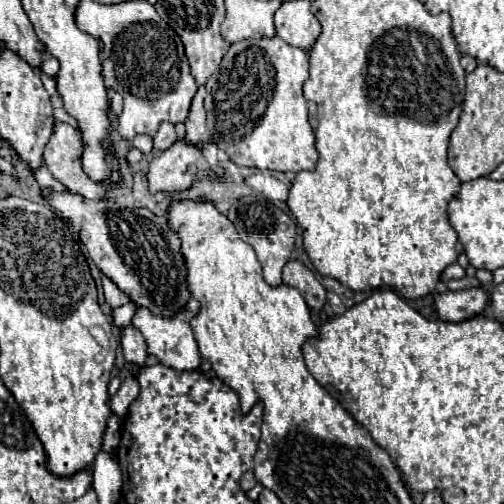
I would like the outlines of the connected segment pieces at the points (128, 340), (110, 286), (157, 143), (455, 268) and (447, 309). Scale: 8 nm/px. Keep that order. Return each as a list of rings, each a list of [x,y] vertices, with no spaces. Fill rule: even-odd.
[[[126,325],[122,327],[122,353],[124,353],[124,359],[132,365],[144,365],[146,359],[148,359],[148,351],[146,351],[146,345],[144,345],[144,337],[142,333],[134,327],[134,325]]]
[[[102,275],[102,289],[104,289],[104,297],[110,303],[110,307],[120,307],[130,301],[106,275]]]
[[[162,123],[160,131],[158,131],[156,137],[154,137],[154,149],[164,151],[164,149],[170,149],[174,143],[176,143],[174,125],[172,125],[172,123]]]
[[[455,262],[448,266],[441,274],[440,279],[446,282],[451,279],[460,279],[466,275],[465,269]]]
[[[480,287],[462,291],[444,291],[434,295],[434,311],[442,321],[464,321],[480,315],[486,307],[486,293]]]

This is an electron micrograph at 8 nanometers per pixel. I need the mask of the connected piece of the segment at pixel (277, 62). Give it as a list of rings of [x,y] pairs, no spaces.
[[[280,37],[244,39],[232,43],[224,55],[220,69],[206,83],[206,111],[208,129],[212,131],[212,141],[224,149],[236,165],[256,167],[260,171],[312,171],[318,161],[314,147],[314,131],[308,123],[306,99],[302,95],[302,85],[308,79],[308,53],[294,45],[288,45]]]

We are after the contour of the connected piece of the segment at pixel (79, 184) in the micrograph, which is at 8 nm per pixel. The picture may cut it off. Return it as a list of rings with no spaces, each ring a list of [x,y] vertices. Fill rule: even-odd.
[[[56,123],[54,135],[44,151],[44,163],[48,171],[62,181],[70,193],[78,193],[86,199],[102,199],[106,193],[106,181],[92,181],[84,173],[80,165],[80,153],[84,153],[80,131],[68,123]]]

